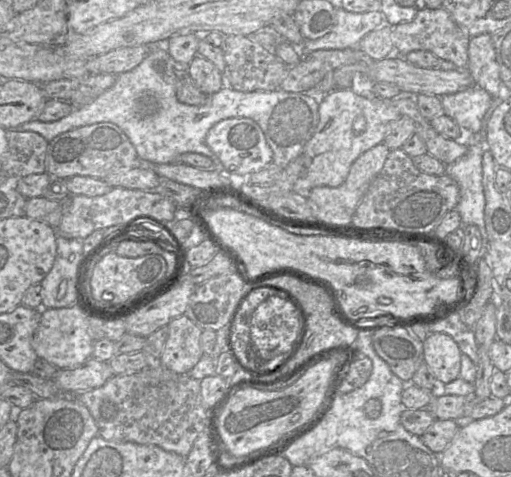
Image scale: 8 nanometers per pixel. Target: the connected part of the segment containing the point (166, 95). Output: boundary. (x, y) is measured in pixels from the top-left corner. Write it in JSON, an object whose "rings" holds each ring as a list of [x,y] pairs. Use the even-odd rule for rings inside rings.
{"rings":[[[165,44],[151,47],[149,55],[143,59],[138,66],[129,71],[118,74],[114,85],[92,102],[83,106],[74,107],[70,114],[61,119],[42,122],[35,118],[23,123],[17,129],[36,132],[50,142],[63,132],[77,127],[100,122],[111,122],[117,125],[127,135],[140,159],[152,163],[175,163],[179,162],[180,155],[192,152],[209,157],[213,162],[213,168],[218,171],[223,171],[224,167],[220,159],[207,146],[206,136],[209,129],[221,120],[236,117],[250,118],[254,120],[260,126],[268,145],[273,151],[273,162],[282,168],[285,168],[302,153],[304,146],[314,134],[319,121],[318,106],[319,98],[321,96],[314,96],[313,91],[295,93],[276,89],[273,91],[242,92],[225,85],[218,92],[212,95],[207,95],[208,101],[206,104],[200,106],[188,105],[179,102],[176,98],[174,81],[171,77],[156,70],[156,62],[167,61],[167,59],[171,57],[165,48]],[[146,94],[150,94],[156,100],[157,110],[153,114],[140,113],[139,100]]]}

